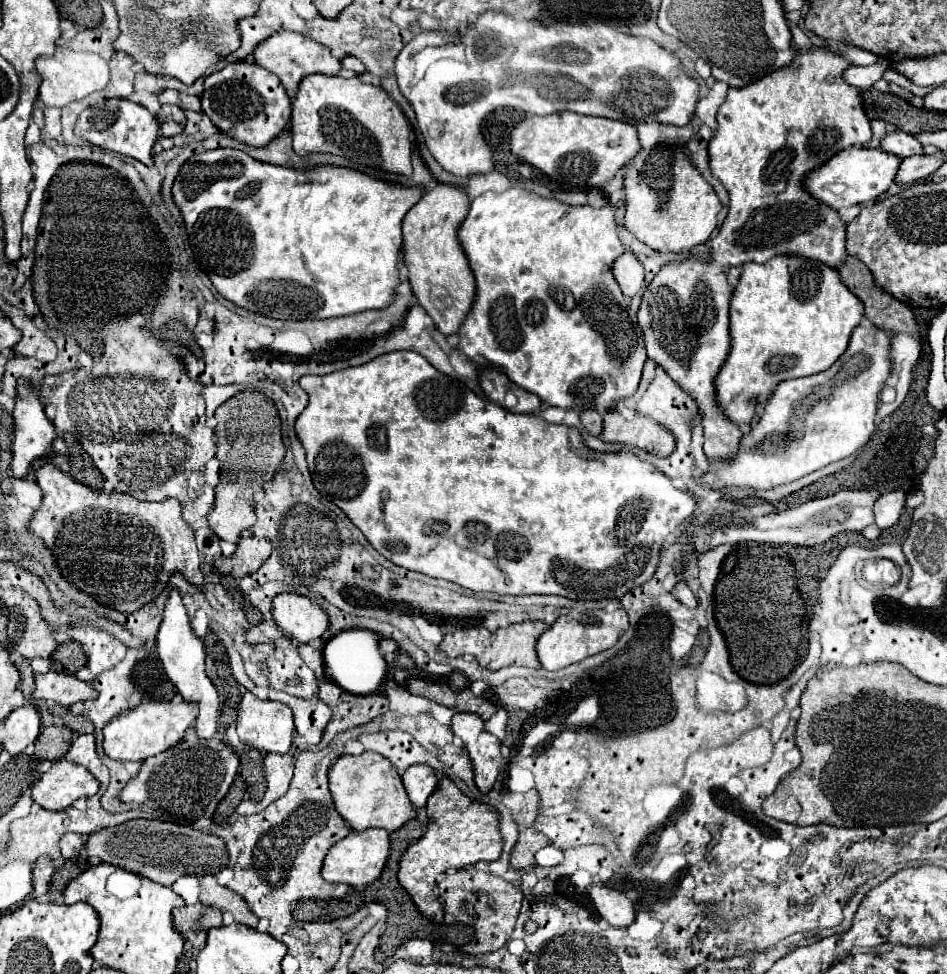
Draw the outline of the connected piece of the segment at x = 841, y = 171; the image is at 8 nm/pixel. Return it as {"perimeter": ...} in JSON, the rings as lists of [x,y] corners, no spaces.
{"perimeter":[[[865,146],[845,148],[837,152],[833,158],[829,158],[825,164],[821,164],[819,168],[805,174],[803,188],[809,196],[813,196],[815,200],[819,200],[821,204],[833,210],[841,210],[853,204],[865,204],[881,196],[891,186],[899,162],[901,158],[887,154],[883,150],[873,150]]]}

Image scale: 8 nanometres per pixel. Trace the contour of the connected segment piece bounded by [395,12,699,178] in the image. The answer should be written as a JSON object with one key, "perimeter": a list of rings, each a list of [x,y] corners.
{"perimeter":[[[483,12],[479,14],[477,22],[471,24],[467,28],[467,32],[463,36],[453,34],[453,32],[445,32],[445,30],[425,30],[421,34],[417,34],[411,42],[407,42],[403,46],[403,50],[397,54],[395,58],[395,74],[397,74],[397,82],[399,82],[399,90],[401,94],[409,100],[409,104],[413,106],[415,114],[417,114],[417,122],[419,128],[425,136],[425,144],[429,148],[429,152],[433,154],[433,158],[451,174],[455,176],[473,176],[473,174],[485,174],[493,170],[493,162],[491,162],[491,150],[483,138],[481,132],[481,122],[485,120],[485,116],[489,112],[493,112],[495,108],[515,108],[527,114],[551,114],[551,112],[579,112],[579,114],[587,114],[587,116],[605,116],[605,118],[615,118],[615,120],[623,120],[623,122],[631,122],[631,124],[641,124],[641,122],[661,122],[661,124],[673,124],[673,126],[687,126],[693,118],[695,118],[695,106],[699,102],[699,84],[689,78],[687,74],[683,74],[681,62],[675,54],[663,50],[657,42],[649,40],[649,38],[637,38],[631,34],[623,34],[611,26],[573,26],[573,24],[557,24],[557,26],[541,26],[537,22],[525,22],[525,20],[517,20],[509,14],[503,12]]]}

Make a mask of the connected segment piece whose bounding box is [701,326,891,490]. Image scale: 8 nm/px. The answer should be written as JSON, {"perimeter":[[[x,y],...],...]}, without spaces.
{"perimeter":[[[857,326],[849,348],[833,368],[781,382],[757,422],[751,424],[751,432],[741,438],[739,450],[727,462],[709,460],[709,470],[701,476],[701,486],[717,490],[725,486],[771,490],[863,448],[875,430],[879,392],[891,370],[889,340],[891,334],[885,330]]]}

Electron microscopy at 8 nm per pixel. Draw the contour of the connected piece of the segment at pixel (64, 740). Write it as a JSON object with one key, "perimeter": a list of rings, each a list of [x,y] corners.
{"perimeter":[[[47,726],[41,730],[35,742],[35,756],[41,760],[61,760],[71,748],[73,732],[67,726]]]}

